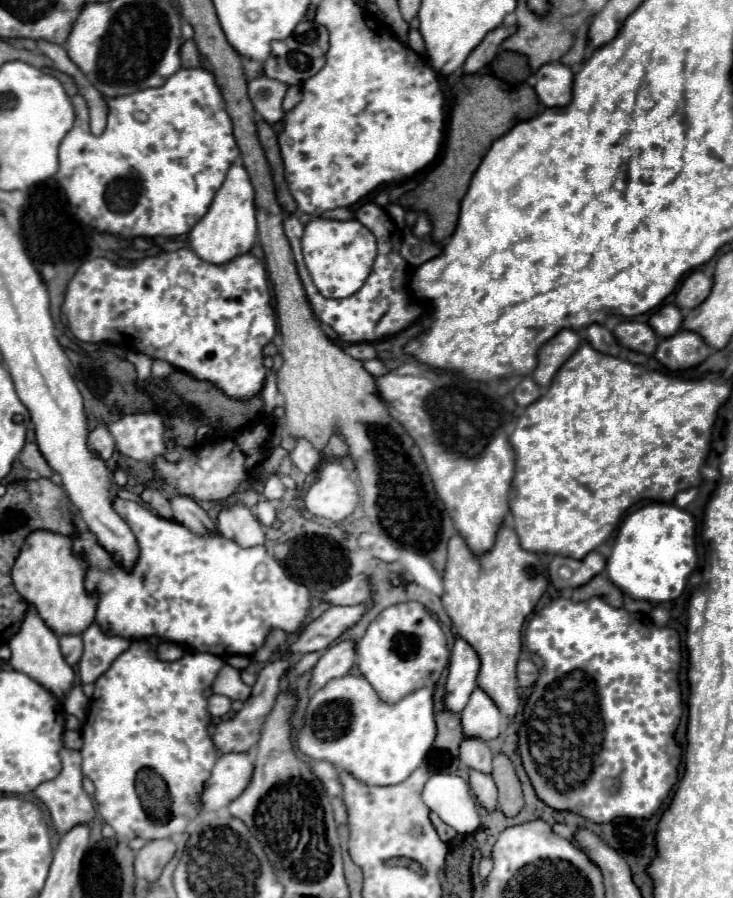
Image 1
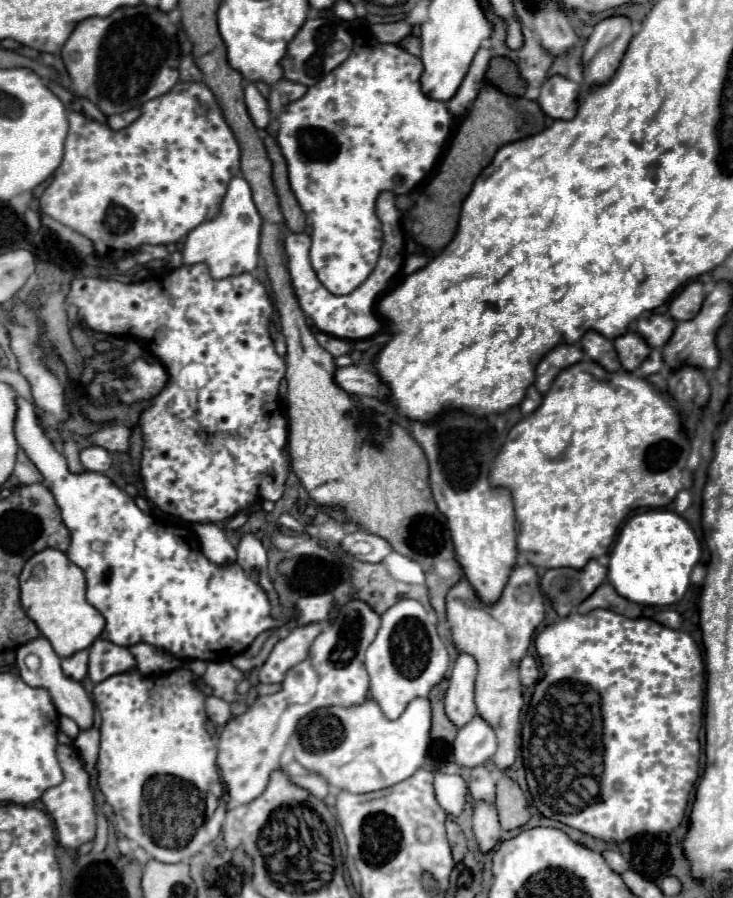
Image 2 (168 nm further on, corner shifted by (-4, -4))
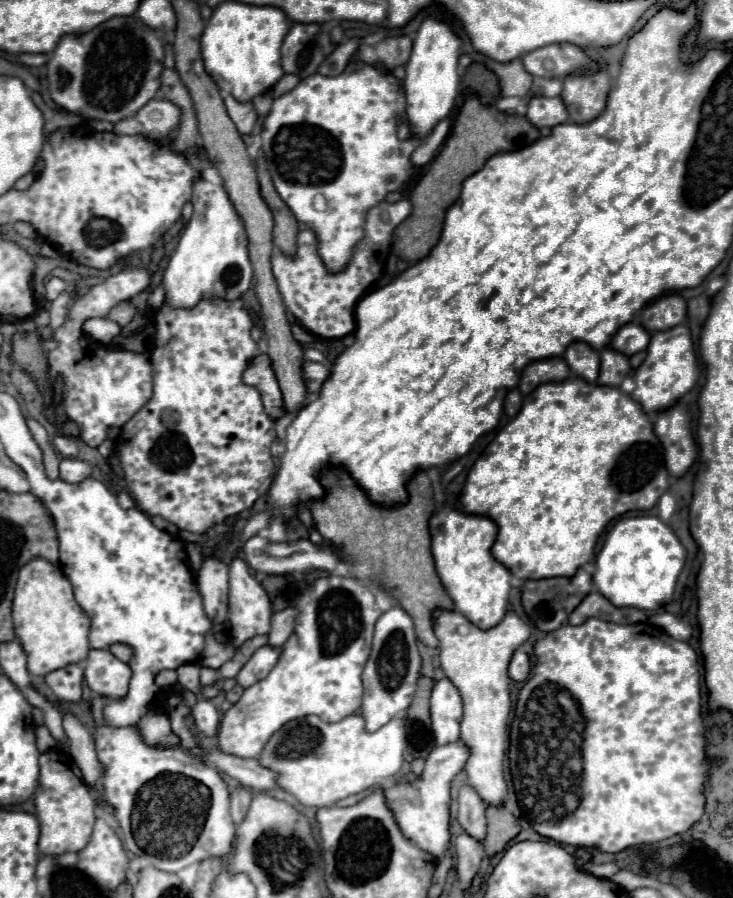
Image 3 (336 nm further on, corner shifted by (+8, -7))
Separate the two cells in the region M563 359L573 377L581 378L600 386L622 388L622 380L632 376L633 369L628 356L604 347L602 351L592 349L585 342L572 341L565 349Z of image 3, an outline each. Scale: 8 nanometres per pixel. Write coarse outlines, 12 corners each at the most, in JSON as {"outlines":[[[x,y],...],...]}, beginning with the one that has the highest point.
{"outlines":[[[572,341],[563,359],[573,377],[597,383],[599,351]],[[604,347],[599,351],[600,386],[622,388],[632,376],[628,356]]]}

